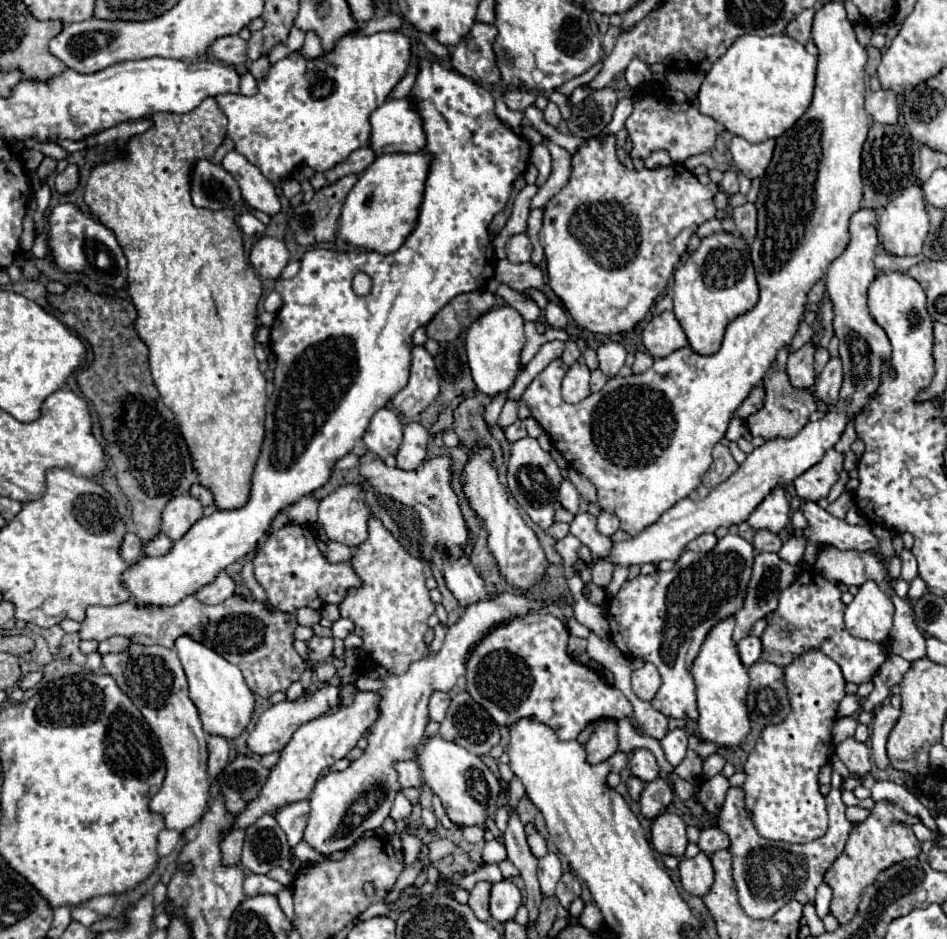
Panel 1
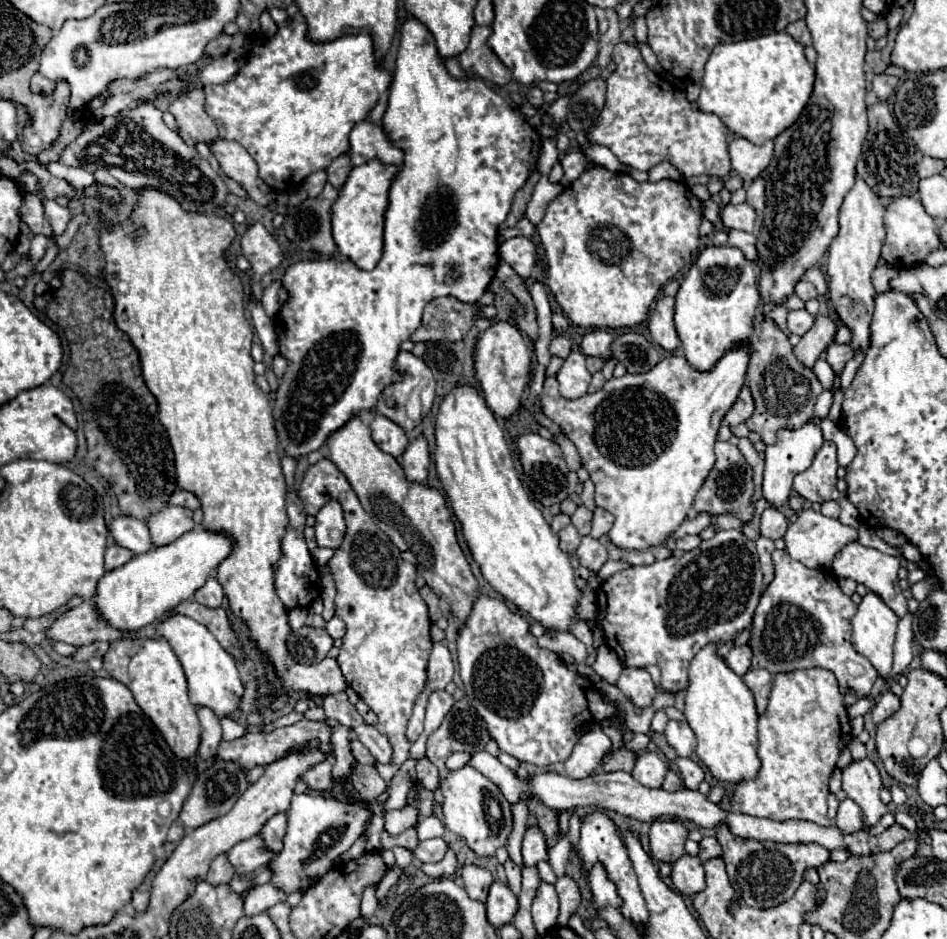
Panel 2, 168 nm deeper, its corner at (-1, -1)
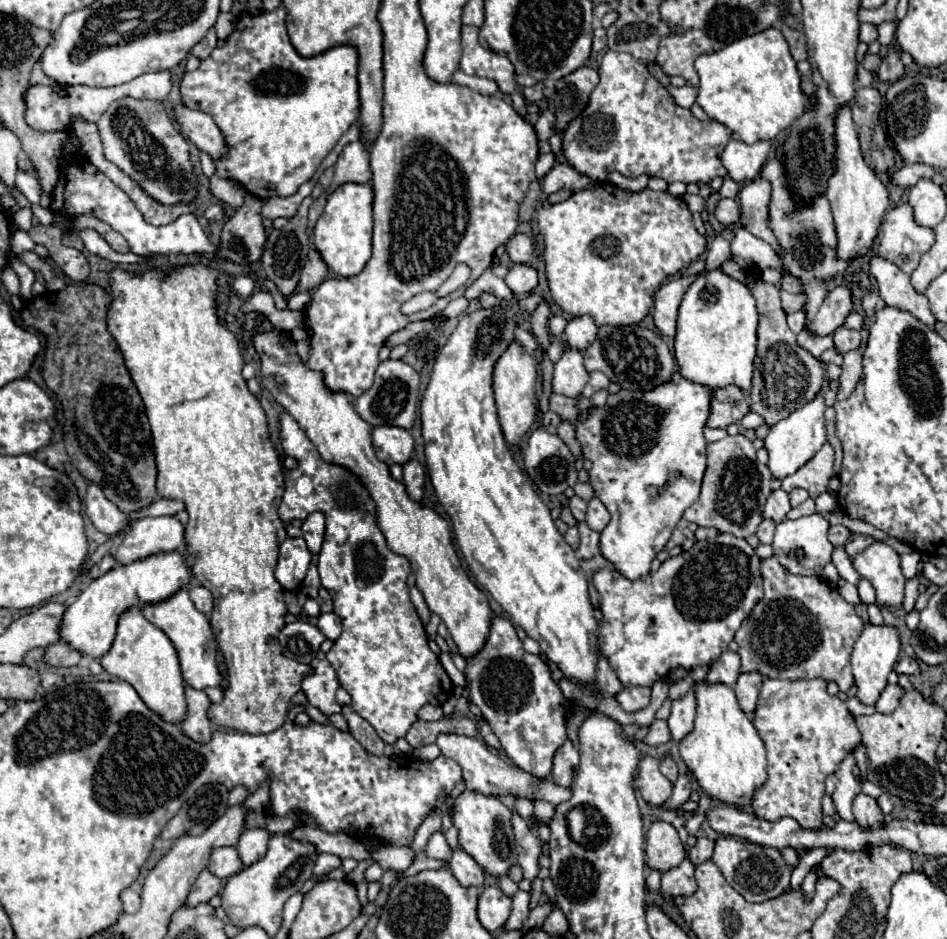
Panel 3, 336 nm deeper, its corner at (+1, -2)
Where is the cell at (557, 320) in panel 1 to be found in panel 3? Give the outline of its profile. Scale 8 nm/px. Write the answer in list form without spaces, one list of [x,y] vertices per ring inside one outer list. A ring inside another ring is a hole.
[[[550,316],[550,322],[548,322],[548,328],[550,328],[550,334],[552,336],[560,336],[566,328],[568,320],[564,316]]]

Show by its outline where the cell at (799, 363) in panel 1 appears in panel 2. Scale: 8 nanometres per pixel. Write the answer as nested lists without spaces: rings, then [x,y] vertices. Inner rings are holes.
[[[820,315],[816,317],[810,331],[806,331],[800,339],[800,343],[794,347],[794,353],[798,361],[802,361],[806,367],[812,367],[820,353],[834,341],[836,335],[836,323],[832,317]]]

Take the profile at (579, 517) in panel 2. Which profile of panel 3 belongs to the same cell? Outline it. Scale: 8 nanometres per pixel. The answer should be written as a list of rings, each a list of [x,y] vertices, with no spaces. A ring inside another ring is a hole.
[[[572,496],[572,498],[570,498],[570,510],[572,510],[576,522],[584,522],[584,516],[586,516],[586,502],[584,502],[582,498]]]

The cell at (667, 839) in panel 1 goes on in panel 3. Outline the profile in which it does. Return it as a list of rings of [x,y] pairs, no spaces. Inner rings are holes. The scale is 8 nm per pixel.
[[[658,820],[648,828],[646,856],[648,856],[646,864],[652,870],[660,870],[660,872],[670,870],[684,860],[686,850],[672,824]]]

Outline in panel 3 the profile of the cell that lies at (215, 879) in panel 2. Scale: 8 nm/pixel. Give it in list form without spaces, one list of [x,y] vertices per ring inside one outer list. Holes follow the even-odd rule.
[[[204,870],[204,872],[200,872],[196,884],[192,886],[192,892],[190,892],[186,904],[208,902],[212,896],[220,894],[222,888],[224,888],[224,882],[218,876],[214,876],[210,870]]]

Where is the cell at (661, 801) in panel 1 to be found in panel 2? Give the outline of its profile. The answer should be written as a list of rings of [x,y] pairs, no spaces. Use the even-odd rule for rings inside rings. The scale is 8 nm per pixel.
[[[670,769],[668,775],[666,775],[666,779],[664,779],[664,783],[662,783],[662,789],[664,789],[664,791],[678,791],[678,789],[682,789],[682,779],[680,779],[680,775]]]

